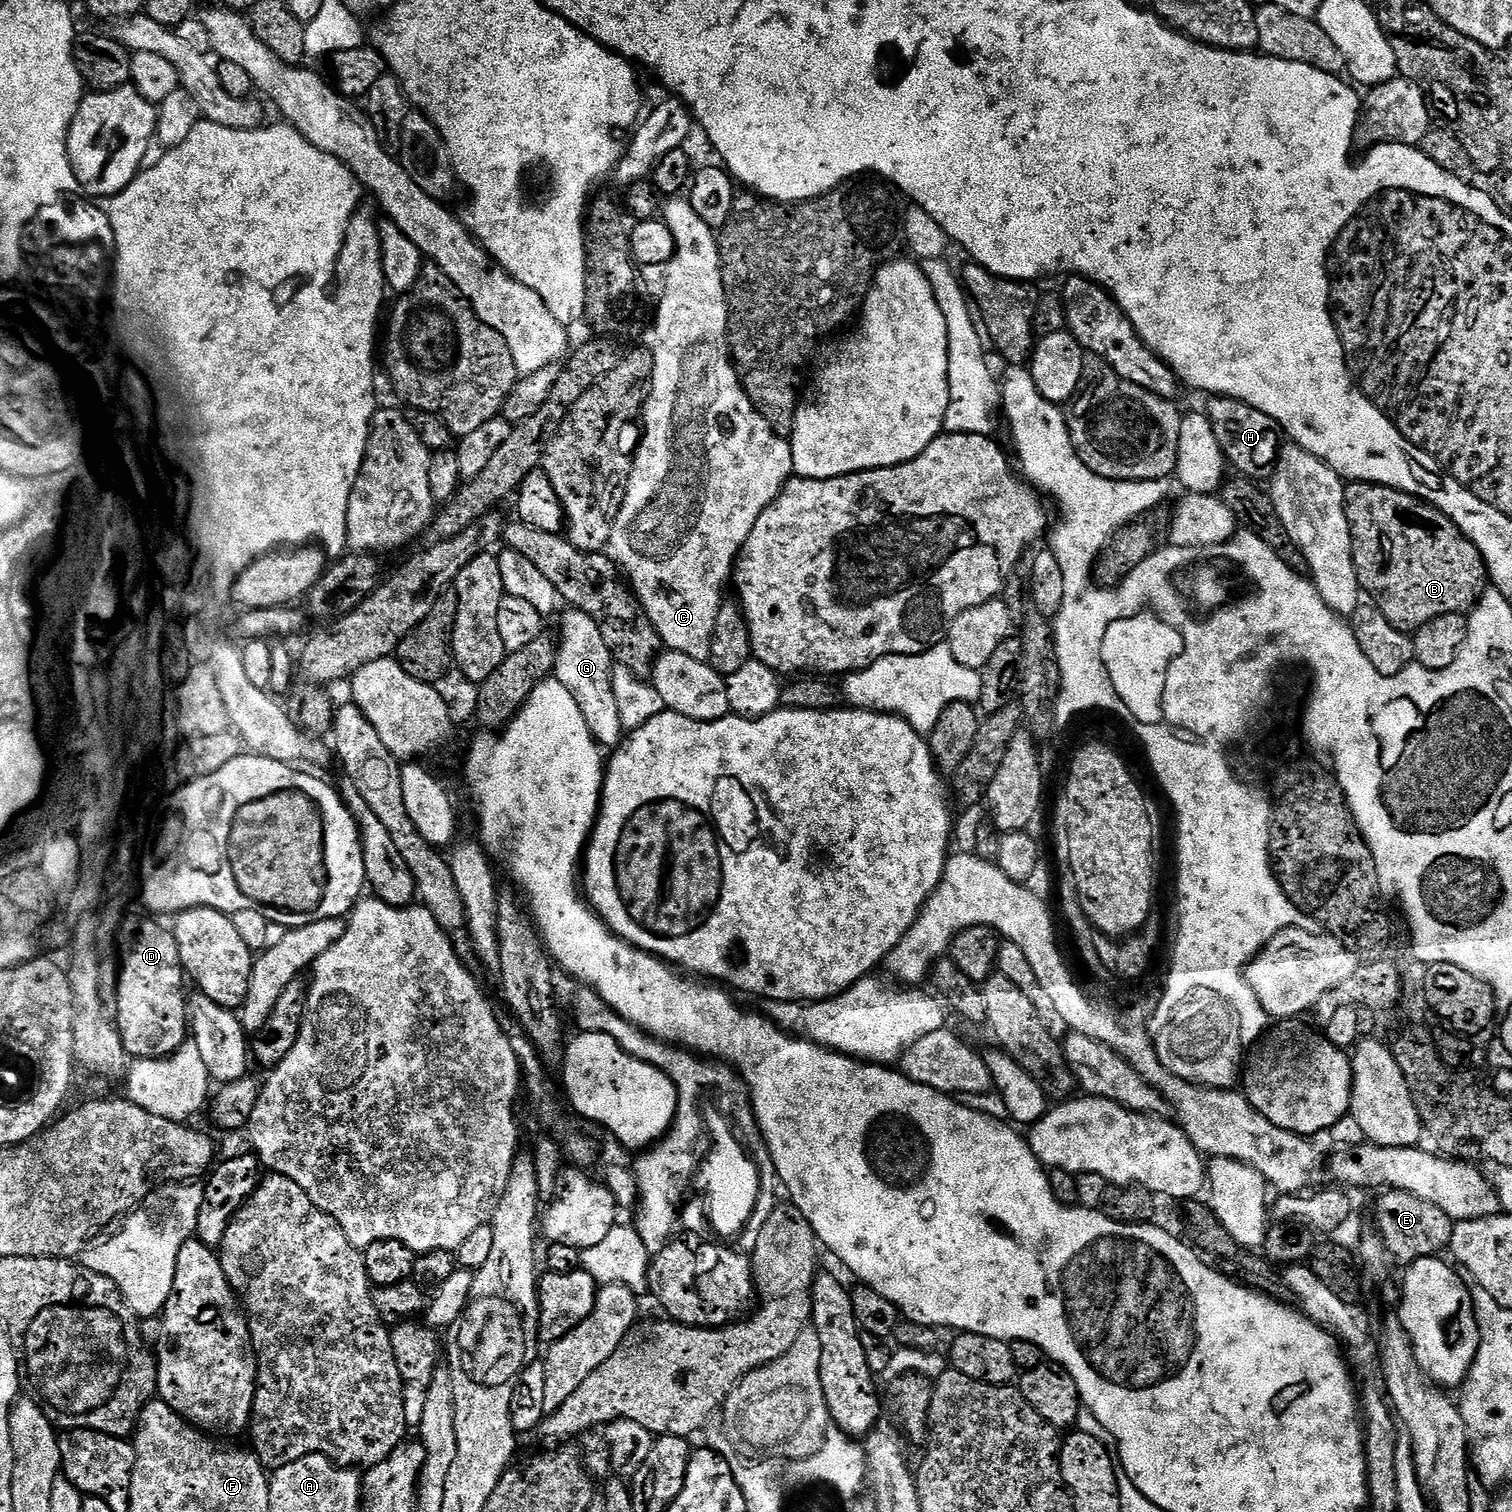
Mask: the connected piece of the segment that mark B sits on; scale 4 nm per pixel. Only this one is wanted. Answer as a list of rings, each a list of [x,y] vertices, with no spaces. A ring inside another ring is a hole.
[[[1352,482],[1344,489],[1344,509],[1346,510],[1346,518],[1350,526],[1352,557],[1354,558],[1354,566],[1356,567],[1360,587],[1363,591],[1371,594],[1374,602],[1382,610],[1382,614],[1386,614],[1388,621],[1399,632],[1415,633],[1417,628],[1426,626],[1426,622],[1434,622],[1434,618],[1438,618],[1442,614],[1450,614],[1451,612],[1461,614],[1471,613],[1472,609],[1476,607],[1476,604],[1479,603],[1486,589],[1490,587],[1488,567],[1484,565],[1482,554],[1476,549],[1472,539],[1469,536],[1465,536],[1461,528],[1445,512],[1440,512],[1437,508],[1433,508],[1432,505],[1424,503],[1417,496],[1412,496],[1409,492],[1399,492],[1396,488],[1387,488],[1385,484]]]

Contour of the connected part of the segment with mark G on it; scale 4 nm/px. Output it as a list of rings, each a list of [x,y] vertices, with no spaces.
[[[568,610],[563,613],[562,619],[564,625],[561,626],[560,632],[564,641],[558,644],[559,661],[554,673],[555,679],[559,680],[562,686],[566,686],[570,694],[574,694],[596,743],[605,749],[616,750],[621,747],[626,731],[622,715],[619,714],[616,680],[614,675],[612,676],[612,649],[608,647],[600,623],[593,613]]]

